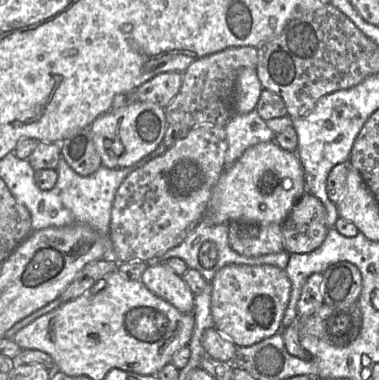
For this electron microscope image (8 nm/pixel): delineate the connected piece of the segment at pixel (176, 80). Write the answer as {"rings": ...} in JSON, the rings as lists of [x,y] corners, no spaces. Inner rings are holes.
{"rings":[[[181,72],[160,73],[135,89],[137,101],[153,103],[164,109],[179,92],[182,79]]]}

